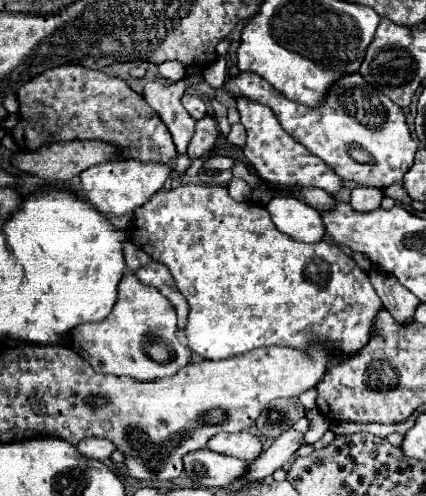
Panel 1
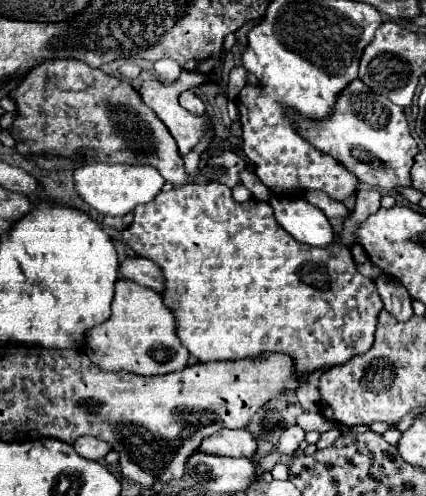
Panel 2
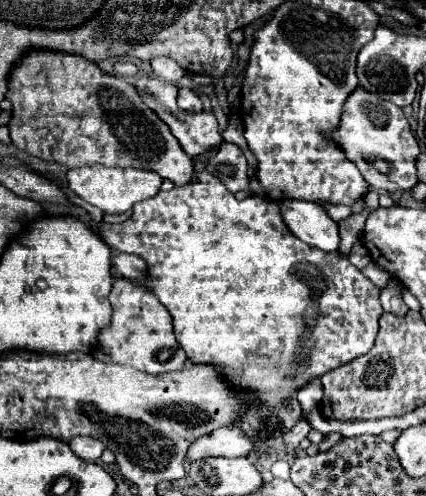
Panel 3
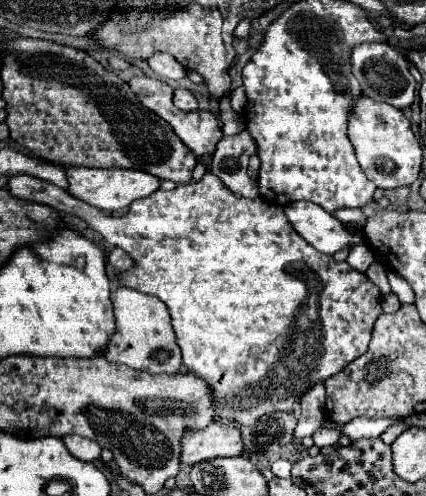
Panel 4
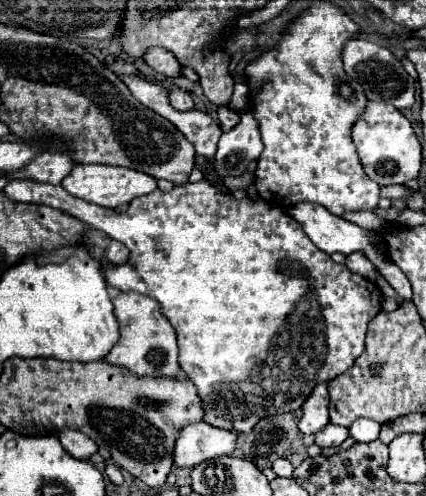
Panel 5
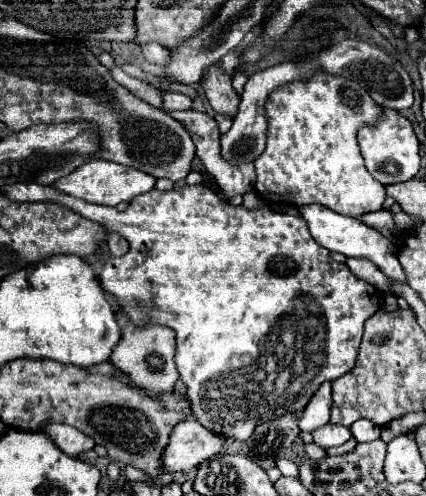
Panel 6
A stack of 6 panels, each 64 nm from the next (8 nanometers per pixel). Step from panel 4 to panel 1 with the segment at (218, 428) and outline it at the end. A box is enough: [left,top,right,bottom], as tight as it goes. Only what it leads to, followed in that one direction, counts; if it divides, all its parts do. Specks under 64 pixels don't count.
[206,430,262,460]

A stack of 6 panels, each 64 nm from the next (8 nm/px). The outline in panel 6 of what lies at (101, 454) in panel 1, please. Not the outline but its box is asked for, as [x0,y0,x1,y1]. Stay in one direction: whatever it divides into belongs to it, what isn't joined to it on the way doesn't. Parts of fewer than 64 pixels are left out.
[42,424,94,456]

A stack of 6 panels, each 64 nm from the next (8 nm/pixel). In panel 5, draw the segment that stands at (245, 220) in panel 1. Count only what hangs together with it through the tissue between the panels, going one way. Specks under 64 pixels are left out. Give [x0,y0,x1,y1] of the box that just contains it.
[3,180,382,434]

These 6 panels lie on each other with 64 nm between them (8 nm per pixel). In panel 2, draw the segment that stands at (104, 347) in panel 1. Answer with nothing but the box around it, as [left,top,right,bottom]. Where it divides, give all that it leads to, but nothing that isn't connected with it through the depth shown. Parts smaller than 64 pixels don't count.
[86,278,188,376]

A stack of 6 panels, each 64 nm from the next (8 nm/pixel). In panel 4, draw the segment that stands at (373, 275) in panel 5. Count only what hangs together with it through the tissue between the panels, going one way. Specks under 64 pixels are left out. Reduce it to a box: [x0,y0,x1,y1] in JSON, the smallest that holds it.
[346,246,370,272]

